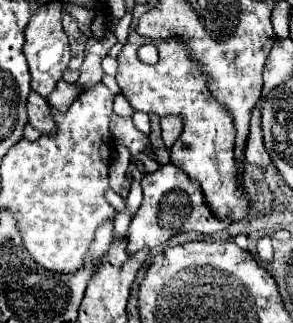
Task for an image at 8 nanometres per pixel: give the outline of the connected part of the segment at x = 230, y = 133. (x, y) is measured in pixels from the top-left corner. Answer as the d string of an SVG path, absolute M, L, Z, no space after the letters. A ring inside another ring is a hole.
M130 30L126 46L118 54L116 80L135 111L154 113L160 117L176 114L184 118L184 130L170 148L170 162L184 170L190 180L200 184L204 202L218 220L228 220L230 224L244 220L250 212L250 200L238 178L234 122L228 108L224 108L210 92L208 76L200 70L198 62L192 60L184 40L148 40ZM146 42L158 46L160 60L156 64L144 64L136 54L136 50Z

